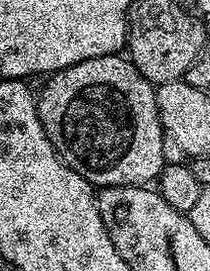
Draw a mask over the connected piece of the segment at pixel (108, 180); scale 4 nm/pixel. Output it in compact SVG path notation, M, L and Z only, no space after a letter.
M121 54L100 56L99 58L87 58L75 66L67 66L63 70L52 73L46 80L49 81L42 86L41 92L39 88L39 95L37 96L39 122L43 122L43 130L47 134L47 138L51 138L51 146L55 146L55 150L61 156L61 161L67 166L71 166L71 170L75 170L75 174L87 178L87 182L96 186L98 189L127 186L128 184L134 186L149 186L160 177L167 163L167 157L165 157L165 135L158 114L157 93L154 85L150 84L147 78L143 78L143 74L139 74L139 70L129 59Z

